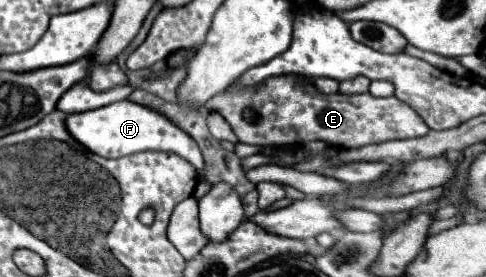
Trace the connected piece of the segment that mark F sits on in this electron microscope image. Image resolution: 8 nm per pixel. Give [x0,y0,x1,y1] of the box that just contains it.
[65,100,203,178]

